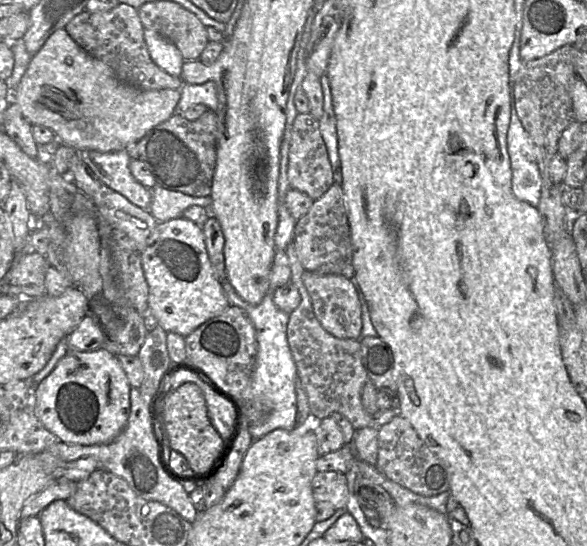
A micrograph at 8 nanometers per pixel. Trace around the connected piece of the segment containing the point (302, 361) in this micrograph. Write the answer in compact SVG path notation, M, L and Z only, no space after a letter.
M293 240L286 247L291 268L291 282L297 287L301 302L290 314L287 326L288 344L293 355L298 377L305 389L310 407L311 421L321 421L333 412L345 416L355 430L364 427L380 428L397 415L394 409L378 410L369 414L361 402L363 386L368 381L367 372L362 364L361 344L357 339L340 339L328 333L315 316L310 295L304 285L304 267L300 263Z

